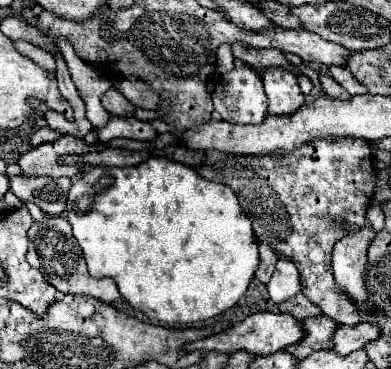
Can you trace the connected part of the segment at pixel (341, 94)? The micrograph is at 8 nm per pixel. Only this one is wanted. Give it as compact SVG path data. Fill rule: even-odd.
M321 73L321 85L323 85L323 91L329 95L329 97L333 97L333 99L351 99L351 95L333 79L333 77L329 77L327 73Z

